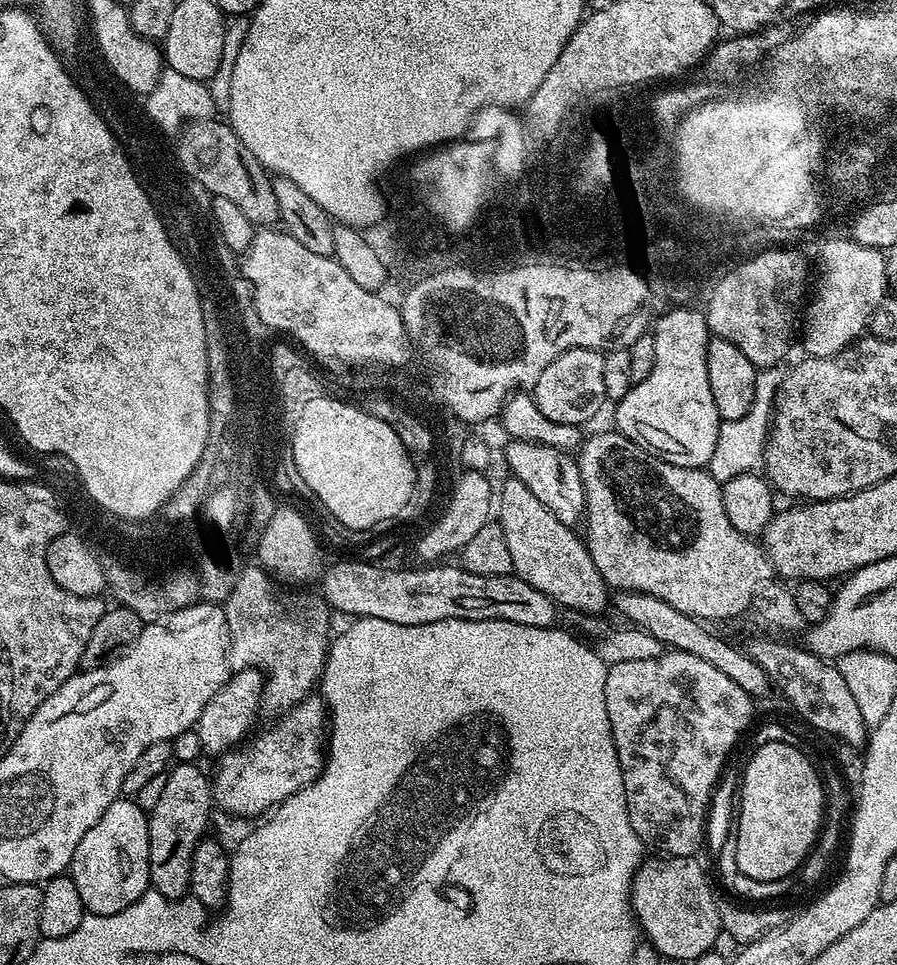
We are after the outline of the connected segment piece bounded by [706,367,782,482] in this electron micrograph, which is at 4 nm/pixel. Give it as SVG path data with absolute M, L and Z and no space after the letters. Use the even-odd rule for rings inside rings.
M779 367L765 368L757 375L754 402L746 418L725 420L721 423L718 442L714 454L706 465L707 471L718 481L726 481L743 472L759 469L764 462L764 446L768 443L768 430L776 403L776 394L782 383L782 372Z

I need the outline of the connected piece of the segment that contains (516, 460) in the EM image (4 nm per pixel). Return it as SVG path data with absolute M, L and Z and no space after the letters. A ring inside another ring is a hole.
M529 440L507 441L508 449L504 452L504 460L508 463L508 468L513 477L526 486L558 518L558 522L569 526L576 526L576 523L585 519L584 503L586 494L582 486L582 474L576 465L576 456L569 454L565 449L546 446L545 444L535 444Z

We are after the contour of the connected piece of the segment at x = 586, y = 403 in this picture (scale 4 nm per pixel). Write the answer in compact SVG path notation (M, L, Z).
M575 348L558 354L558 358L538 374L530 389L538 410L542 410L550 422L584 426L606 404L604 357L605 353L595 348Z

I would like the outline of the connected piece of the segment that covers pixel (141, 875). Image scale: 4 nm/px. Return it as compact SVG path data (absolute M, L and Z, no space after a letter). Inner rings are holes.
M121 798L108 807L106 814L82 834L82 842L74 850L70 875L74 886L78 886L78 895L82 898L85 913L93 916L118 914L118 910L126 910L142 894L149 891L148 875L150 874L150 842L148 841L148 813L137 806L135 799Z

